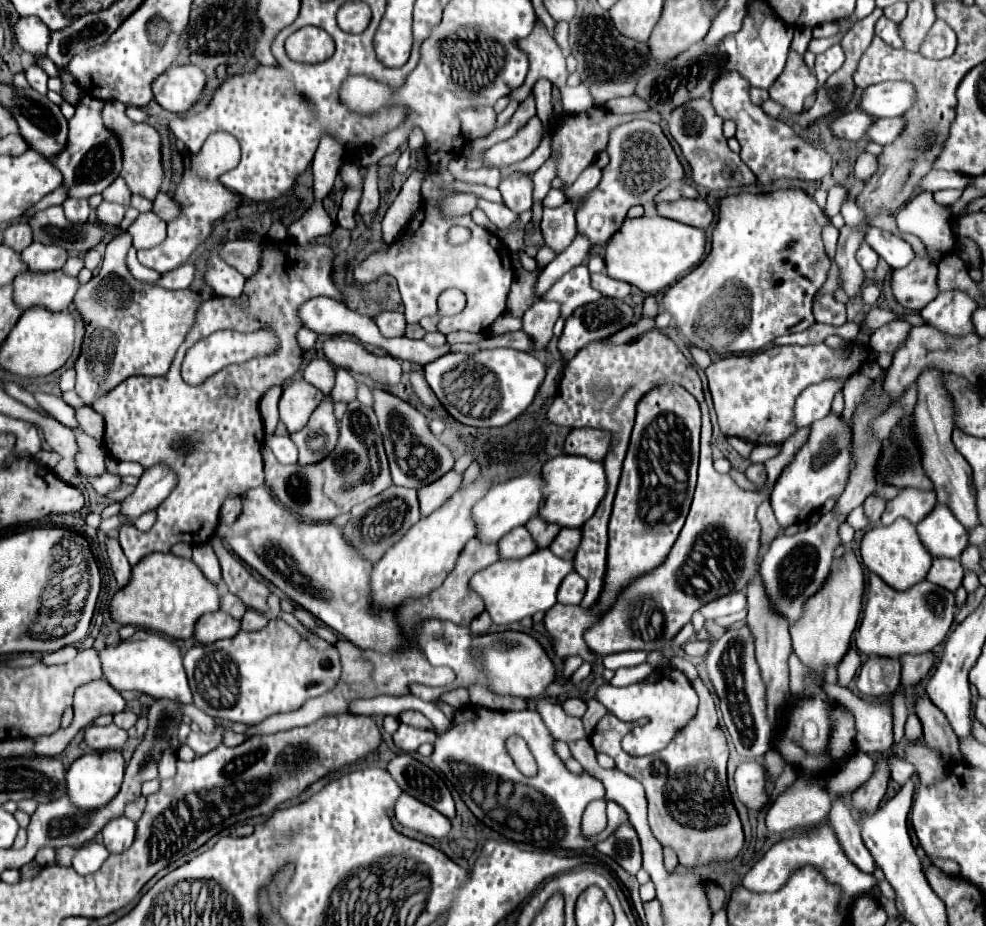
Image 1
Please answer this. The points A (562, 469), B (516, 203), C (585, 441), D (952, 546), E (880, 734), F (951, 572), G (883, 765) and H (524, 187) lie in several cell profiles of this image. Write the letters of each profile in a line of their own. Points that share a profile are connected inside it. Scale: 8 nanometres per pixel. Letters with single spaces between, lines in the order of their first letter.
A
B H
C
D
E
F
G

